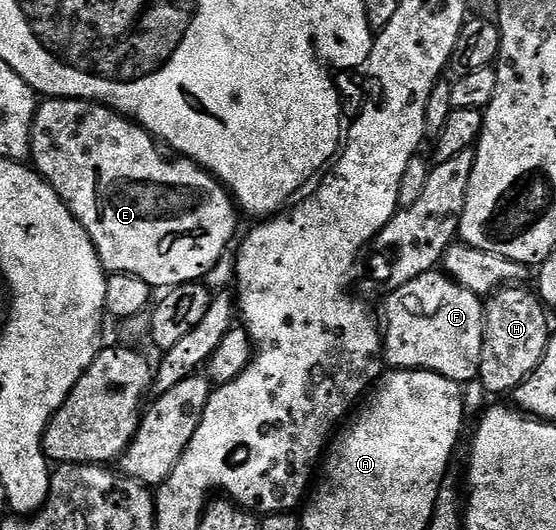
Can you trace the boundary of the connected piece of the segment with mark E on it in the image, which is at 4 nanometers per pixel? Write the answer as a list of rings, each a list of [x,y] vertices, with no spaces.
[[[44,98],[36,106],[35,120],[31,126],[31,153],[30,162],[36,171],[51,184],[52,189],[59,194],[61,201],[77,217],[77,221],[89,233],[93,245],[97,249],[99,259],[103,262],[104,268],[108,272],[120,275],[136,275],[141,277],[152,289],[170,289],[182,283],[193,283],[202,280],[221,261],[223,255],[228,254],[231,238],[235,235],[235,226],[239,223],[240,212],[230,191],[219,182],[215,176],[209,174],[204,167],[198,163],[193,163],[189,159],[175,157],[163,159],[154,149],[155,139],[148,135],[138,123],[127,118],[126,115],[119,114],[101,103],[93,103],[90,99],[52,99]]]

